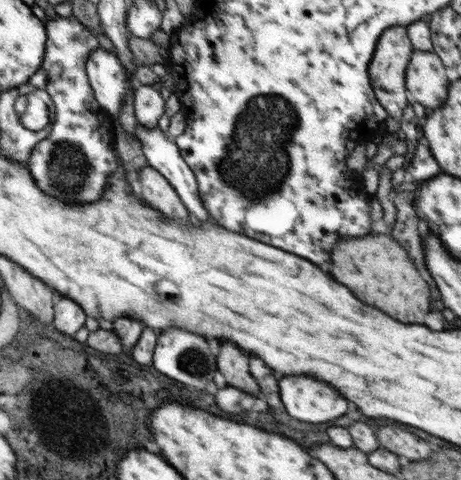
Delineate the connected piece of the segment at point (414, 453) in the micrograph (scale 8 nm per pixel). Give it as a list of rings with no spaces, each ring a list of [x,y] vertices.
[[[393,425],[379,427],[375,431],[375,437],[381,448],[394,453],[401,460],[423,460],[431,453],[423,439]]]

